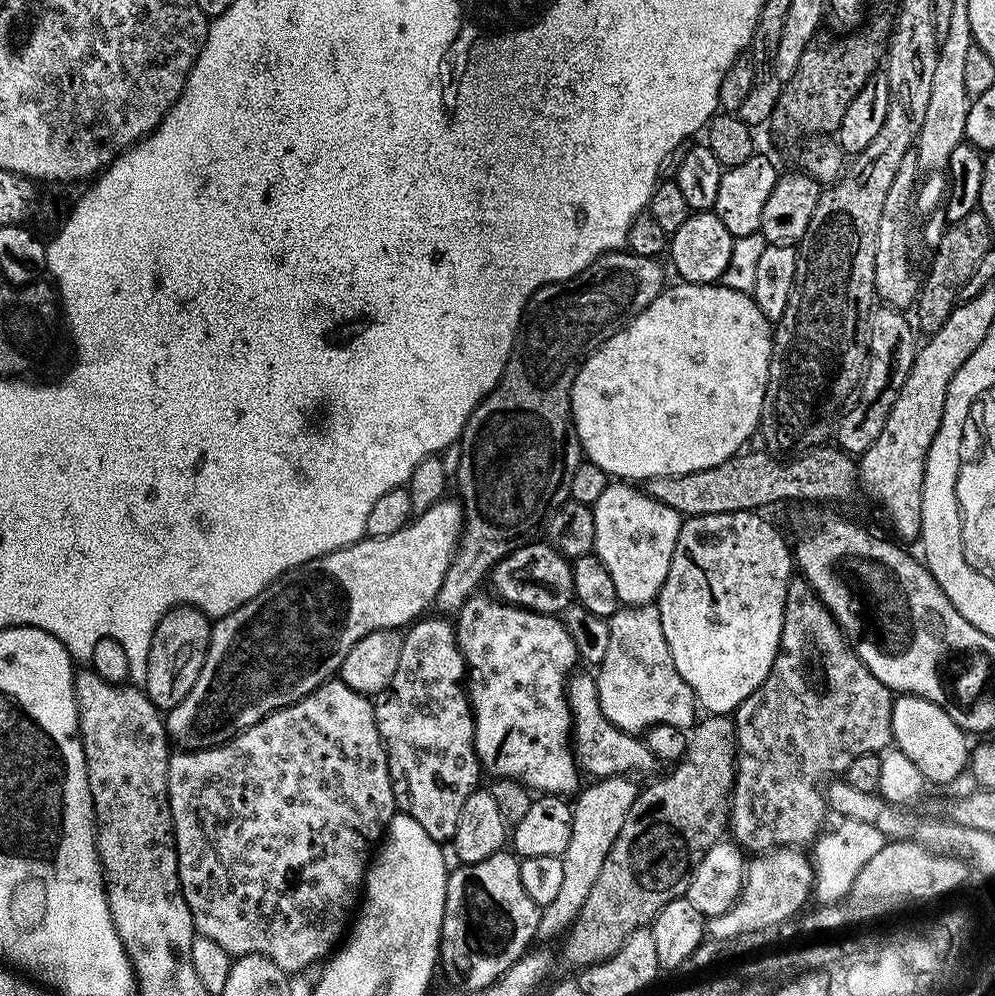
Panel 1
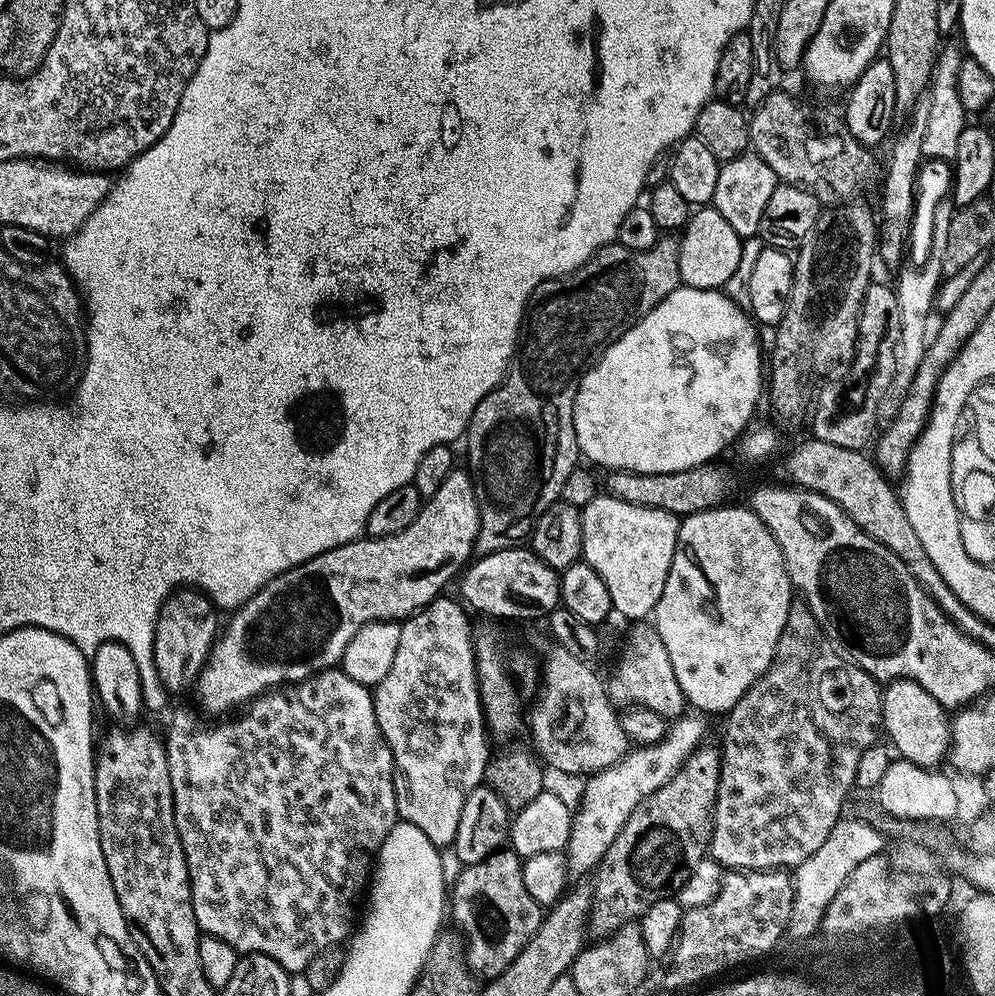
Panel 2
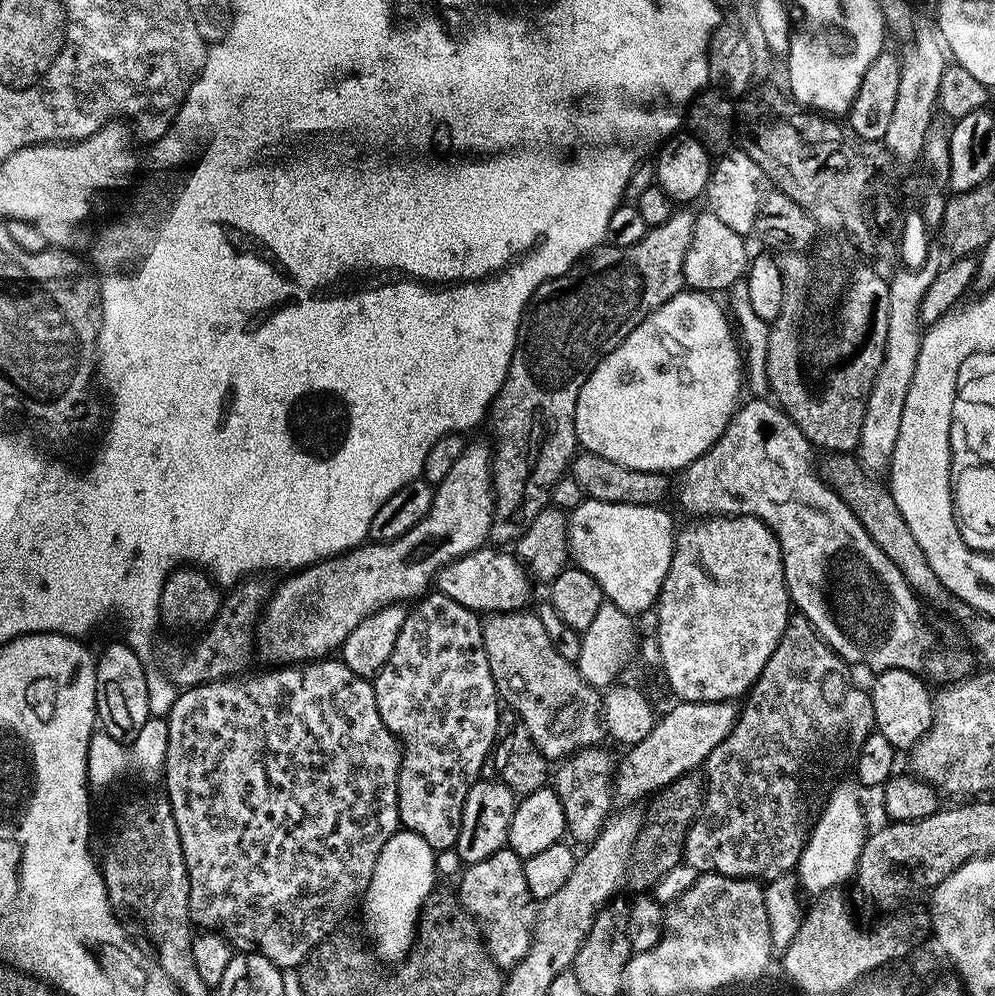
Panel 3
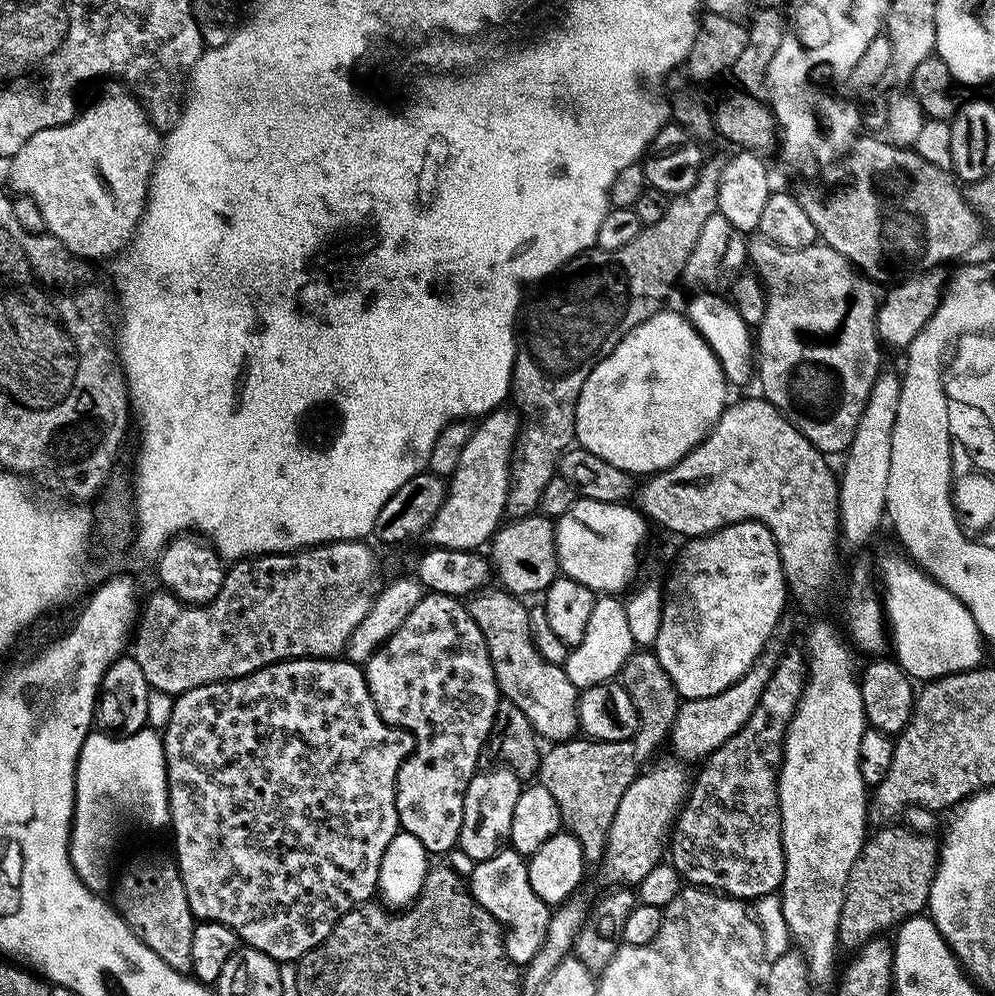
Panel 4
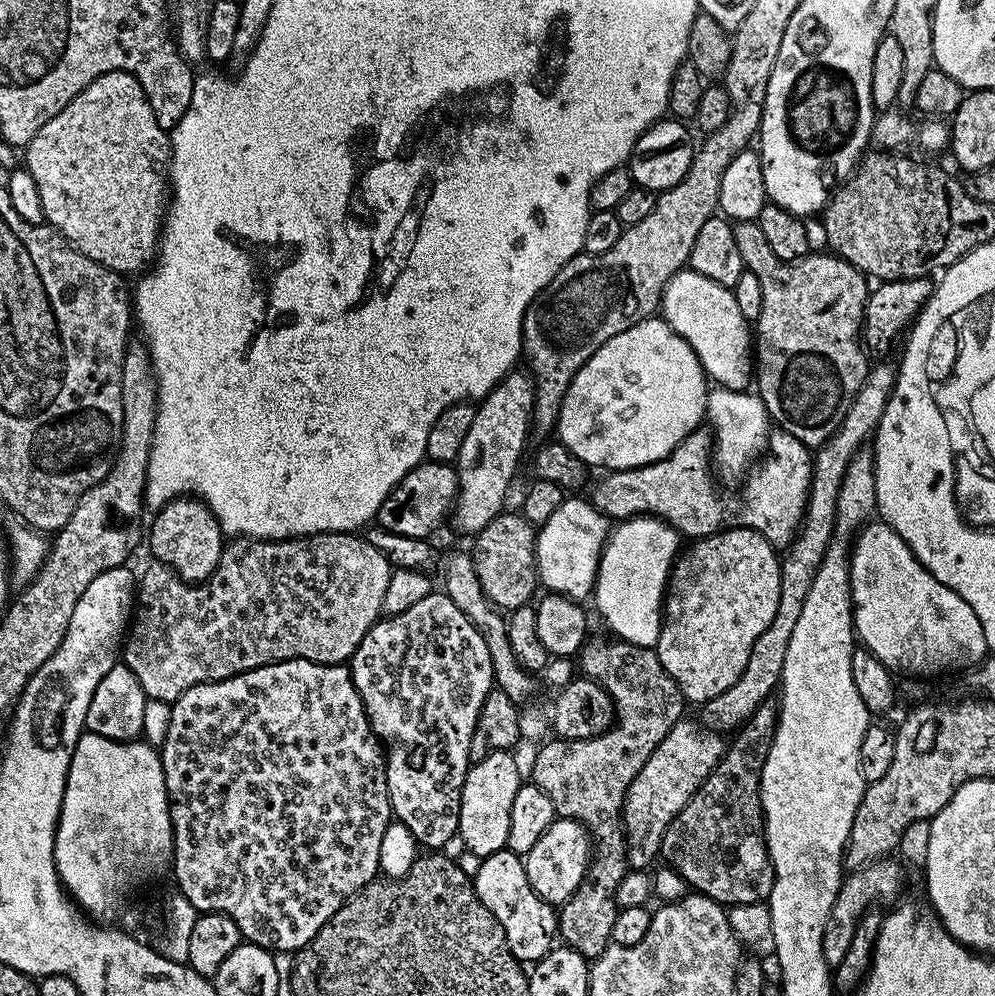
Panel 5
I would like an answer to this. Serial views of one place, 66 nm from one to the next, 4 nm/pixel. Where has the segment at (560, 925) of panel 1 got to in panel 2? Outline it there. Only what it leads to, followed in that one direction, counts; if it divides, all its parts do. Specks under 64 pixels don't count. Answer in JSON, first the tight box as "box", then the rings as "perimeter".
{"box":[566,714,708,877],"perimeter":[[[684,714],[673,719],[667,725],[663,739],[656,744],[633,747],[616,764],[592,773],[587,779],[589,782],[584,788],[584,801],[581,802],[580,809],[575,809],[566,849],[569,877],[591,877],[600,868],[601,861],[618,838],[622,826],[626,826],[630,814],[638,810],[638,802],[654,794],[654,790],[666,786],[666,782],[674,778],[686,758],[690,758],[692,751],[705,743],[704,735],[708,732],[708,724],[704,720],[707,719],[700,714],[692,715],[696,716]]]}

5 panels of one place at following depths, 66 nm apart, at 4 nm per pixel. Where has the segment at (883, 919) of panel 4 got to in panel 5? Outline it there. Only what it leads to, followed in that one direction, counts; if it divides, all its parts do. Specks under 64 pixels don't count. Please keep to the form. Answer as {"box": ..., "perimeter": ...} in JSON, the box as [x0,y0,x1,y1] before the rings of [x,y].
{"box":[822,858,905,966],"perimeter":[[[894,858],[874,860],[845,875],[844,882],[838,890],[838,898],[834,898],[834,906],[830,910],[830,918],[826,922],[826,930],[822,938],[824,957],[830,966],[838,966],[846,958],[846,950],[854,938],[856,923],[862,918],[862,914],[870,908],[877,907],[878,902],[881,905],[888,903],[891,905],[897,899],[895,896],[899,894],[900,887],[904,884],[905,865],[899,859],[898,861],[892,859]]]}

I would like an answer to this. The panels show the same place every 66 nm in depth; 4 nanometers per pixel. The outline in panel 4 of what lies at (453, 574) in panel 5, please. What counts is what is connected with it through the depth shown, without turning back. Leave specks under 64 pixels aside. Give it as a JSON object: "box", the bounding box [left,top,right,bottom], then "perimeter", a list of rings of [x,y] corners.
{"box":[465,589,576,742],"perimeter":[[[488,589],[471,595],[465,608],[482,632],[501,697],[522,712],[541,739],[546,738],[548,742],[571,739],[576,732],[575,723],[560,722],[552,708],[564,687],[563,667],[547,662],[536,650],[530,631],[529,607],[523,605],[518,596],[505,590]]]}

